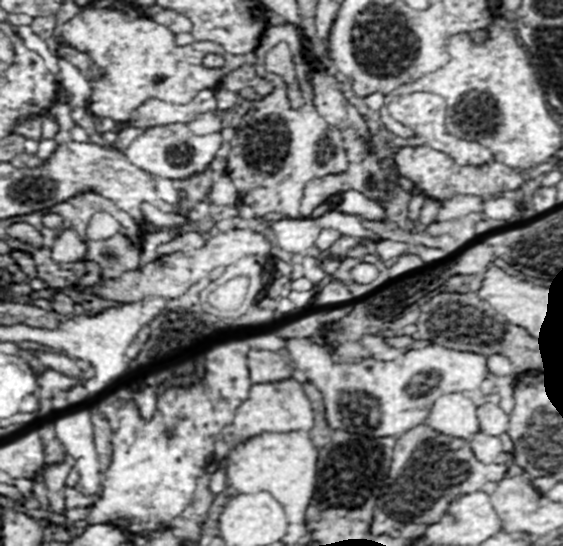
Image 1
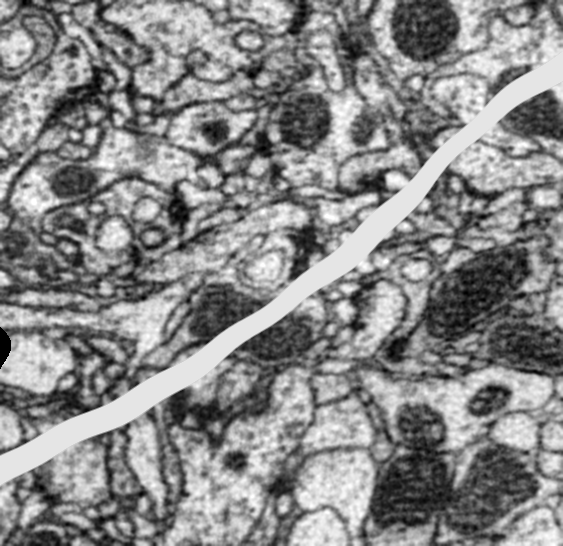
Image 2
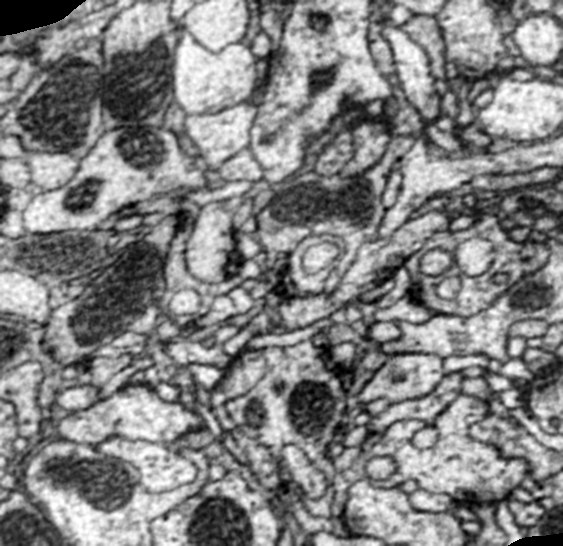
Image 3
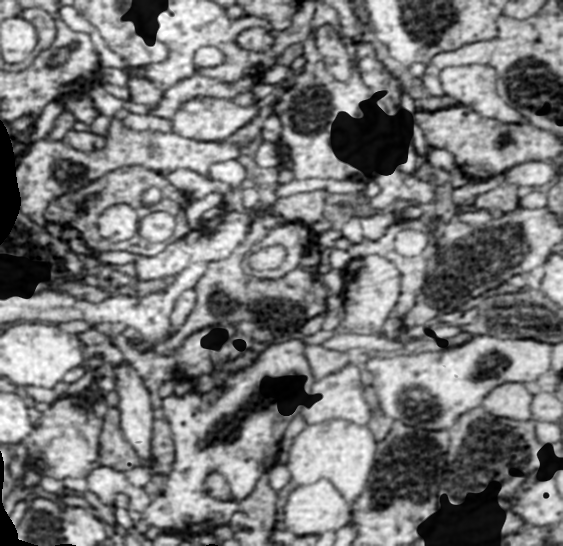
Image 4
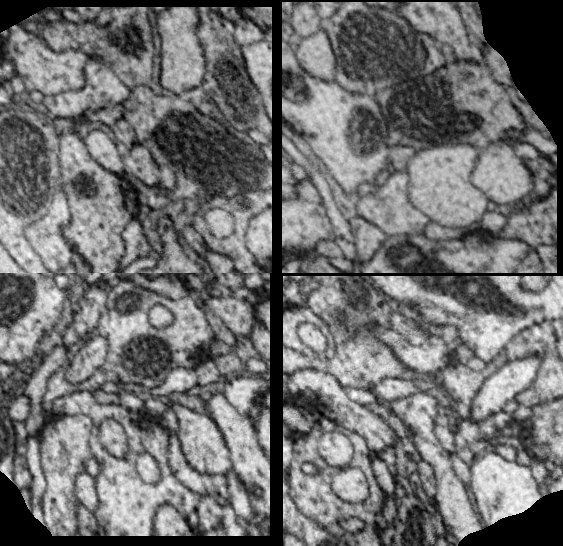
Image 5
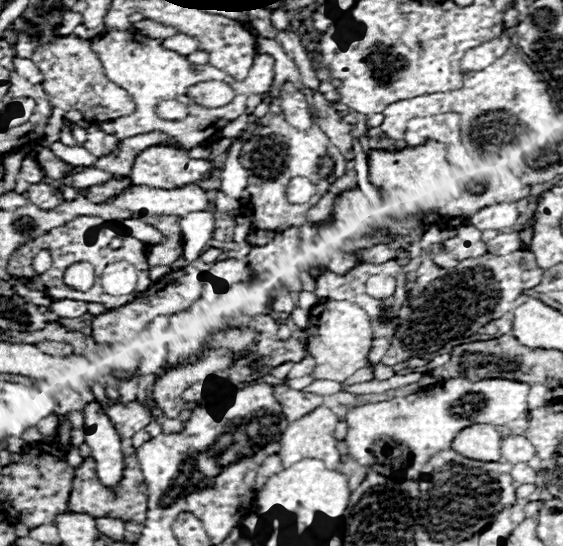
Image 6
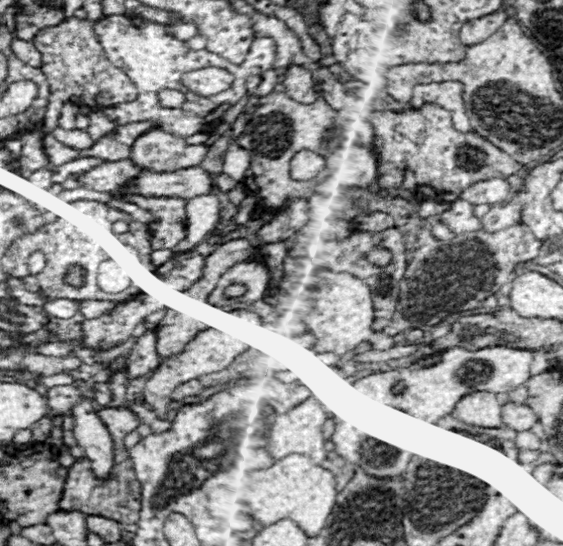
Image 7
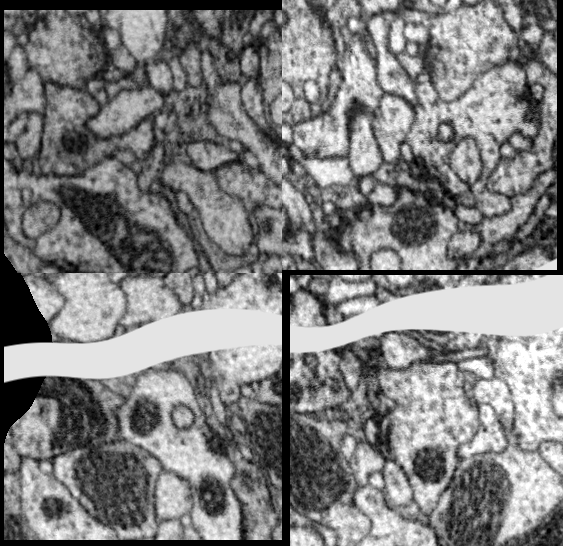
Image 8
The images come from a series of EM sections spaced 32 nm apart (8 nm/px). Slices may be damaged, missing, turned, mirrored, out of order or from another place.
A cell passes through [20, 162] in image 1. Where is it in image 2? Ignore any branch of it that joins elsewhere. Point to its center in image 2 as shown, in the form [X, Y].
[76, 151]

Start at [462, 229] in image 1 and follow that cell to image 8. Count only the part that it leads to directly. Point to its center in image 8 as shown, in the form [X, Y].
[365, 461]

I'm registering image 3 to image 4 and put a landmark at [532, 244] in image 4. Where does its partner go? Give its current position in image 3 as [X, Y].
[66, 329]

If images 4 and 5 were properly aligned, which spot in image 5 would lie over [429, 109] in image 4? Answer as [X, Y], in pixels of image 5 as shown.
[93, 268]

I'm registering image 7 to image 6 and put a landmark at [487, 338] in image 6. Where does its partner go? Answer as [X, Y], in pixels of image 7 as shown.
[486, 311]

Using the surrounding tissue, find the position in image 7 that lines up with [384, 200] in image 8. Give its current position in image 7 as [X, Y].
[242, 164]

